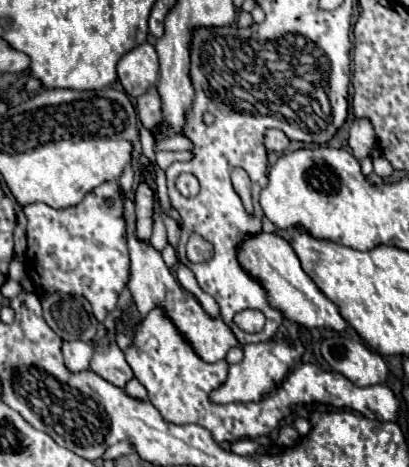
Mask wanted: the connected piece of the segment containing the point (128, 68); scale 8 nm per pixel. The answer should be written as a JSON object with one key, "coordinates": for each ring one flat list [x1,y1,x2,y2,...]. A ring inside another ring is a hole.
{"coordinates":[[143,42,141,46,127,52,117,66,119,80,129,96,141,96,147,92,147,88,157,84,157,72,159,72,159,60,155,46,149,42]]}

